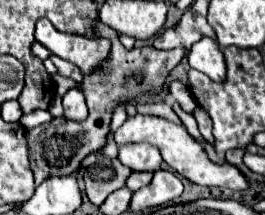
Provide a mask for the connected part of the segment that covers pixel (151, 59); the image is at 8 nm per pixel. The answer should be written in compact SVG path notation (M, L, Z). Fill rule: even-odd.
M101 22L95 24L95 30L99 36L105 36L111 40L111 52L107 60L103 60L97 68L93 68L87 78L83 80L81 88L83 92L91 92L89 100L89 116L83 122L73 122L67 118L55 118L47 124L41 124L37 128L29 128L25 132L27 146L29 146L29 162L35 174L35 184L39 186L49 176L65 176L79 168L81 160L93 152L99 152L107 144L107 136L111 132L111 116L113 110L129 96L129 100L135 100L141 96L141 92L150 95L159 95L163 92L165 76L185 58L187 48L179 46L175 50L155 50L155 48L133 48L125 50L123 44L117 40L117 32L113 28L103 26ZM135 74L143 74L143 82L135 82Z

